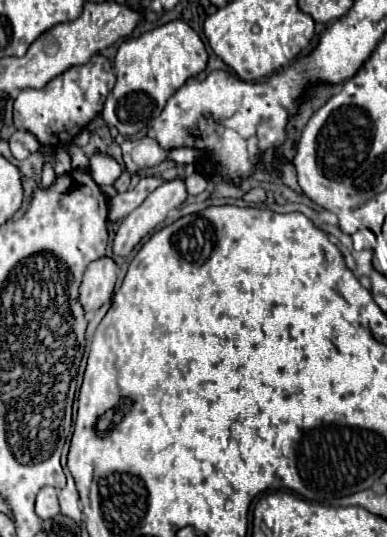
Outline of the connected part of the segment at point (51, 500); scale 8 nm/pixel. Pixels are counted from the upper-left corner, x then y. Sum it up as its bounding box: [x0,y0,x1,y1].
[35,486,59,520]

